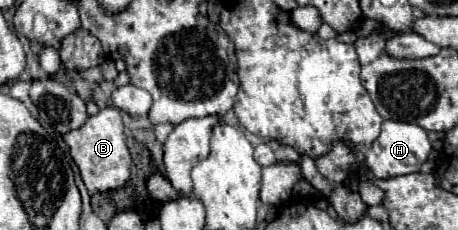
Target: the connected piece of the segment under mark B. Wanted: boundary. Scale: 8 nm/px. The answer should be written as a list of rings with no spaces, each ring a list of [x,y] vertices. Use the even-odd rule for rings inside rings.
[[[105,107],[97,115],[89,117],[87,123],[71,133],[65,135],[65,141],[69,145],[71,157],[77,163],[81,171],[81,179],[89,193],[103,193],[113,191],[125,185],[131,171],[131,155],[125,145],[125,133],[123,133],[123,121],[121,113],[115,107]]]

